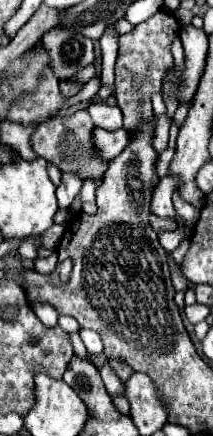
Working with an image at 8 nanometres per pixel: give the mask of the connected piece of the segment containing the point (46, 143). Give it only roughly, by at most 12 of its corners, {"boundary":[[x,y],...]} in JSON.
{"boundary":[[87,110],[39,124],[31,146],[61,172],[101,180]]}

